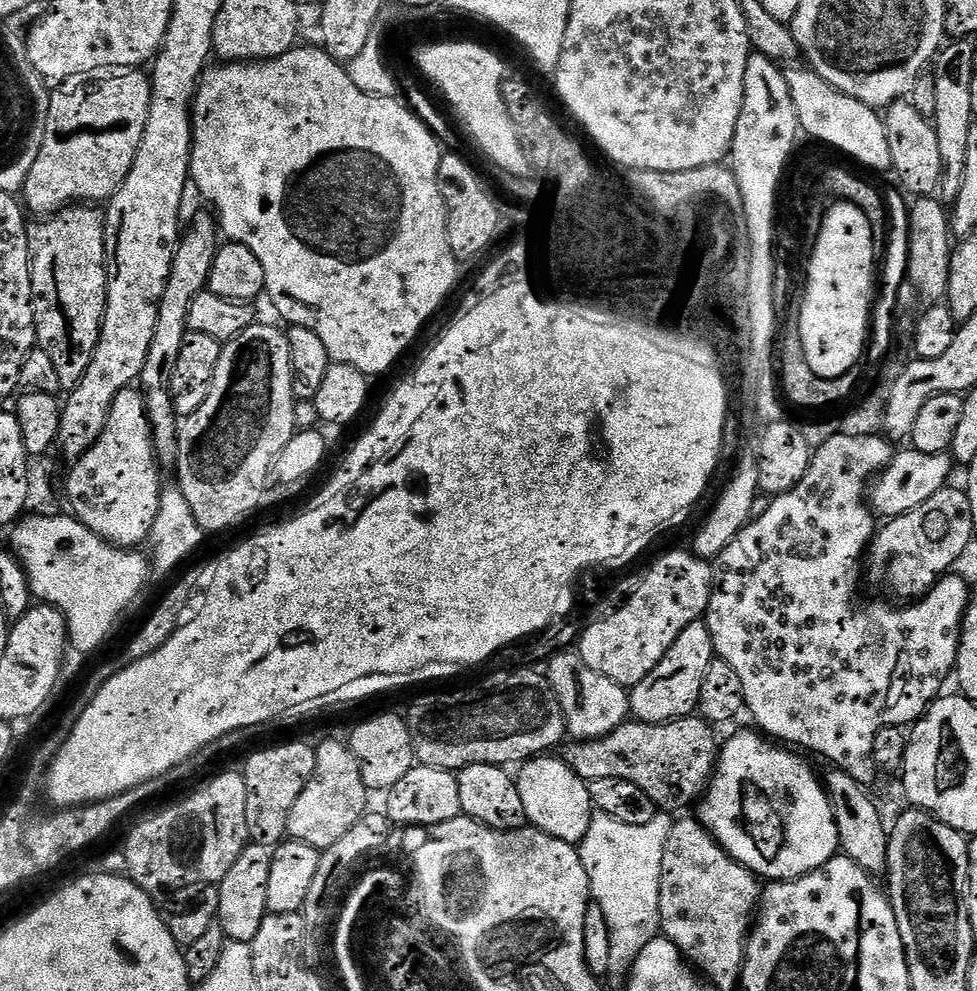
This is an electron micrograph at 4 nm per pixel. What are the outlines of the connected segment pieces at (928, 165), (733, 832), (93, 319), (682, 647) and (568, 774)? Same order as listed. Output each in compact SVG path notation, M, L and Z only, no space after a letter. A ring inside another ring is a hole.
M911 99L895 100L883 109L886 138L890 142L891 171L896 172L900 184L913 197L931 196L939 189L942 178L942 157L938 155L938 134L929 117L914 110Z
M751 731L740 732L725 744L723 741L716 771L712 773L708 790L698 804L698 819L728 855L756 873L757 877L768 882L797 880L799 876L817 872L840 852L840 835L832 802L818 772L816 776L815 770L803 760L805 757L799 751L774 746L773 741L759 731Z
M69 206L32 224L28 249L32 255L32 299L36 306L36 343L54 361L61 389L71 390L82 382L90 358L100 341L108 297L108 241L104 234L106 216L96 206Z
M697 622L686 626L682 634L678 634L678 642L670 646L670 650L638 682L630 689L630 712L635 719L644 724L665 724L671 720L680 720L697 711L702 694L702 678L706 678L706 670L710 670L710 662L714 659L712 639L707 623Z
M540 754L527 761L515 777L518 794L522 794L522 806L526 806L528 824L539 832L550 834L567 844L579 845L590 830L594 815L592 799L588 793L588 784L570 770L563 759L552 757L552 754Z

